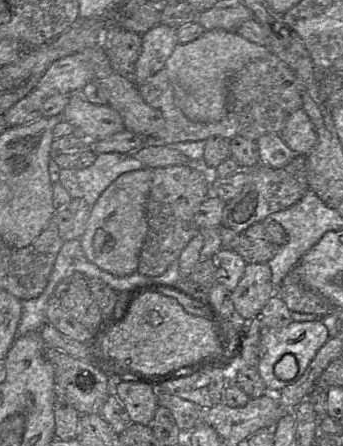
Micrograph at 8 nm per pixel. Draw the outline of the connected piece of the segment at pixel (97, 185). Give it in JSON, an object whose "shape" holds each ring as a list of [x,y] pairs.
{"shape":[[[100,153],[94,163],[81,170],[76,170],[76,178],[85,202],[92,207],[102,192],[122,174],[160,167],[143,166],[131,154]]]}

